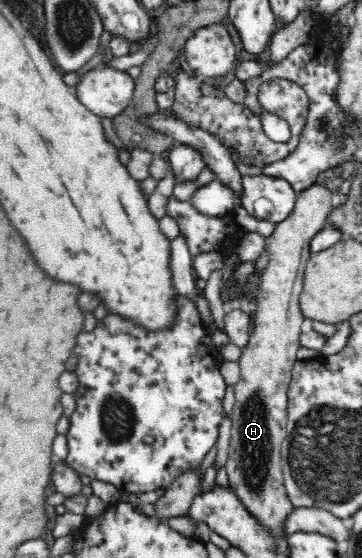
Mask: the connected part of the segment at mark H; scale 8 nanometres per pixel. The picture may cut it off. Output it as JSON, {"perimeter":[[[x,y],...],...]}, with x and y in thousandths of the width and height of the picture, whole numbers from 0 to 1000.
{"perimeter":[[[867,328],[820,346],[807,382],[773,400],[760,401],[751,421],[738,432],[735,453],[740,473],[721,489],[713,525],[710,552],[702,582],[691,600],[685,620],[669,629],[660,656],[666,679],[649,692],[649,724],[638,744],[638,787],[630,805],[630,826],[622,841],[630,851],[633,873],[652,892],[669,900],[669,909],[718,935],[724,946],[740,950],[740,957],[762,966],[787,964],[801,959],[787,948],[787,934],[809,918],[812,903],[796,891],[782,867],[782,841],[776,835],[776,801],[793,783],[793,733],[796,701],[807,690],[807,659],[820,647],[820,633],[831,624],[826,609],[831,582],[843,570],[829,556],[826,529],[837,520],[837,500],[845,473],[854,470],[856,434],[906,403],[903,392],[914,378],[928,371],[928,346],[912,342],[898,328]]]}

